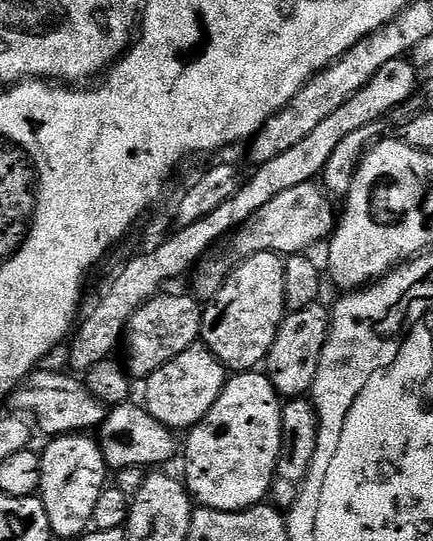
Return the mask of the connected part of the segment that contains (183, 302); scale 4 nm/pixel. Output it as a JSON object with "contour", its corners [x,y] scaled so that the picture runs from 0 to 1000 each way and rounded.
{"contour":[[[393,536],[356,547],[291,599],[286,616],[286,645],[291,643],[289,678],[303,697],[335,699],[349,695],[370,677],[397,669],[425,647],[460,634],[467,617],[469,564],[446,545],[409,547]]]}

